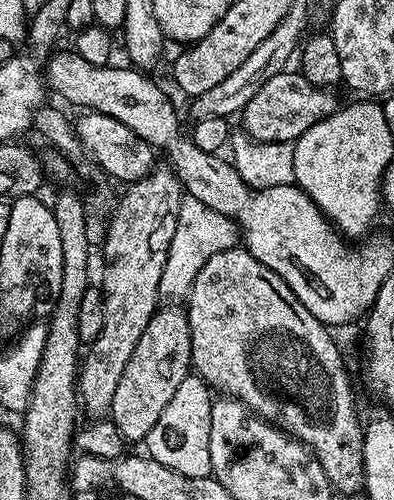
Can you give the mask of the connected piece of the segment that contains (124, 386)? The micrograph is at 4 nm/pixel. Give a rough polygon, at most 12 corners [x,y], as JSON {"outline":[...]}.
{"outline":[[182,306],[156,310],[113,394],[113,419],[157,425],[192,370]]}

